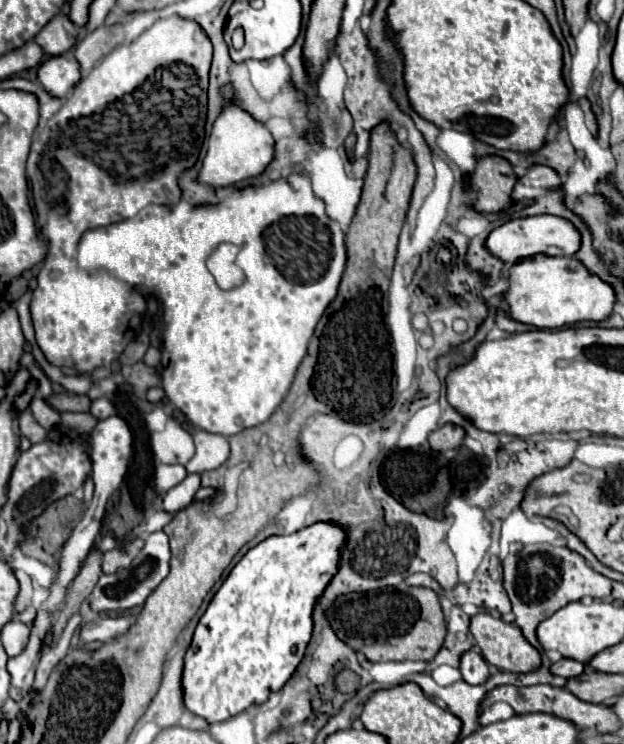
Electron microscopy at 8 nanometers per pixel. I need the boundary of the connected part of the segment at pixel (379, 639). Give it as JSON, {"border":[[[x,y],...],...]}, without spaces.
{"border":[[[385,586],[379,590],[371,592],[349,592],[339,596],[327,610],[325,618],[337,638],[345,642],[349,648],[355,652],[365,654],[369,662],[383,662],[383,660],[421,660],[421,662],[431,662],[439,648],[443,646],[447,628],[445,628],[445,618],[439,606],[439,598],[433,590],[429,588],[405,588],[399,590],[395,586]]]}

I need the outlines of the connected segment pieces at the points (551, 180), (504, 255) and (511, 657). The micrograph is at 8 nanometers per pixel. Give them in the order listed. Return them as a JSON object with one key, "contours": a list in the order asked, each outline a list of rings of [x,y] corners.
{"contours":[[[[531,166],[527,170],[527,174],[519,176],[519,182],[537,186],[537,188],[555,188],[555,186],[559,186],[559,176],[555,170],[551,170],[547,166]]],[[[527,216],[527,218],[515,218],[501,226],[497,226],[485,240],[485,248],[495,258],[503,260],[505,264],[513,264],[517,258],[529,258],[533,254],[545,254],[545,256],[573,256],[579,250],[581,236],[575,230],[571,222],[565,222],[557,216]]],[[[481,612],[471,618],[471,634],[475,638],[475,644],[481,648],[483,658],[487,658],[489,664],[493,664],[501,670],[529,672],[541,664],[539,652],[529,642],[525,642],[521,630],[517,630],[515,624],[507,624],[501,618],[485,618],[485,612]]]]}

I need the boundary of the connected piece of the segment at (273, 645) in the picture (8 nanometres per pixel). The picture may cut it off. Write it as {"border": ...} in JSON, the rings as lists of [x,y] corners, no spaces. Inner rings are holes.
{"border":[[[317,522],[289,536],[271,536],[263,540],[235,564],[201,616],[185,654],[181,688],[183,704],[189,712],[205,718],[209,724],[223,722],[255,704],[265,704],[273,692],[283,688],[305,654],[313,628],[313,602],[337,572],[337,550],[343,540],[345,532],[341,528]]]}

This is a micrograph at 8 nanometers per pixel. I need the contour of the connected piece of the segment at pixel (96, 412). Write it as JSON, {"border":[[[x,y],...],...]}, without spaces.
{"border":[[[97,398],[95,402],[91,402],[91,410],[89,410],[97,420],[105,420],[109,416],[115,414],[115,408],[113,404],[107,400],[107,398]]]}

